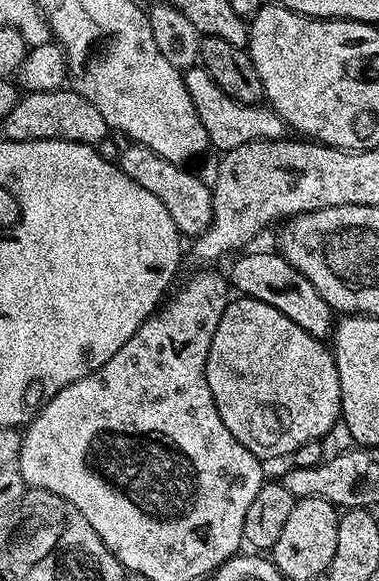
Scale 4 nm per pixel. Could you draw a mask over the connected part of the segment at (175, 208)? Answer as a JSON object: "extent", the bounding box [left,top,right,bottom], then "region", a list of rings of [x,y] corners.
{"extent":[118,144,212,240],"region":[[[128,144],[118,157],[118,165],[130,180],[134,180],[134,184],[142,184],[146,192],[162,200],[166,212],[170,212],[170,220],[174,220],[174,228],[178,228],[185,239],[195,240],[206,232],[212,223],[212,187],[207,181],[191,174],[181,163],[166,160],[158,156],[158,152],[139,144]]]}

